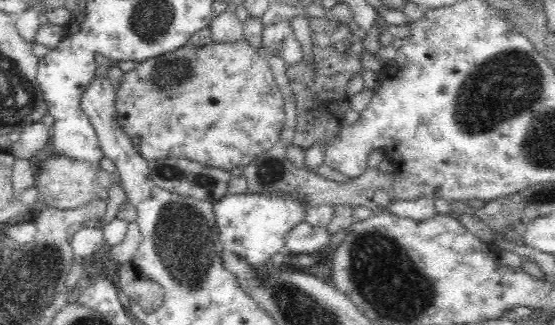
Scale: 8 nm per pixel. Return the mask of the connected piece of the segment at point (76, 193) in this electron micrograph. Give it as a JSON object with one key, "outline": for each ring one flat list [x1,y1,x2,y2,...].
{"outline":[[55,155,39,167,34,186,38,190,41,205,63,210,75,209,89,203,98,197,100,188,93,165,64,155]]}

